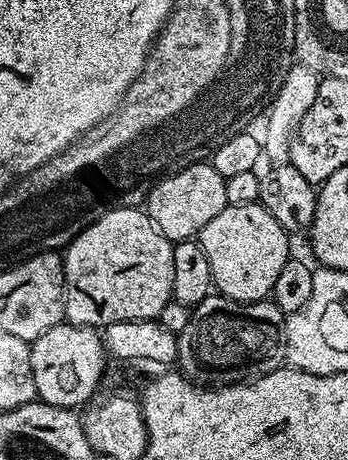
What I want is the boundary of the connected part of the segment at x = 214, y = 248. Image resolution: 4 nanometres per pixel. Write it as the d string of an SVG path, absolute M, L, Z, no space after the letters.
M260 203L229 205L205 225L197 236L205 257L209 259L214 290L232 304L257 303L266 300L282 267L292 254L289 232Z

